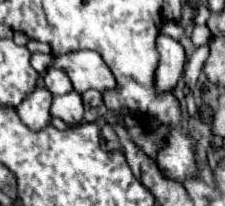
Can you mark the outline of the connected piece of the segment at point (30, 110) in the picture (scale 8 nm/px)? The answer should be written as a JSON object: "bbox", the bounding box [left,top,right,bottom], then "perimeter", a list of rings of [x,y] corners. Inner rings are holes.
{"bbox":[18,88,52,130],"perimeter":[[[34,88],[20,104],[18,116],[30,130],[42,130],[50,124],[50,104],[52,94],[48,88]]]}

